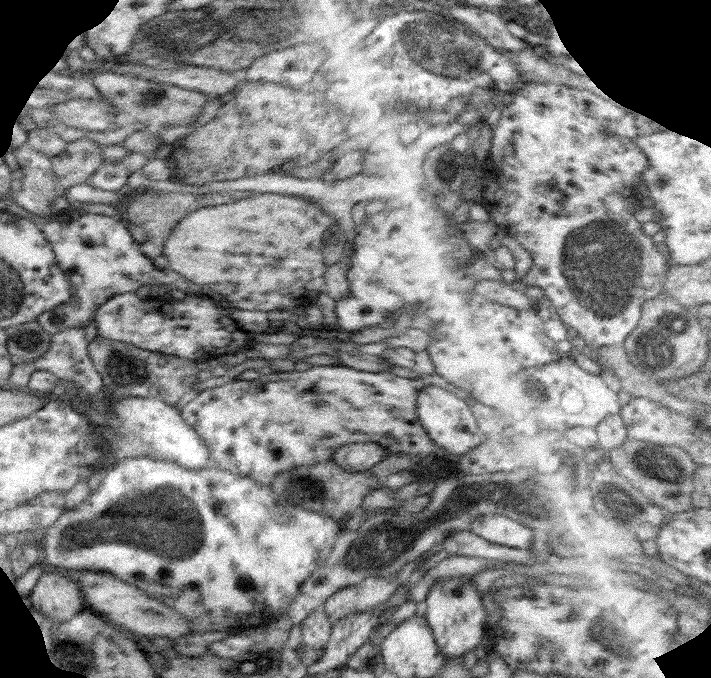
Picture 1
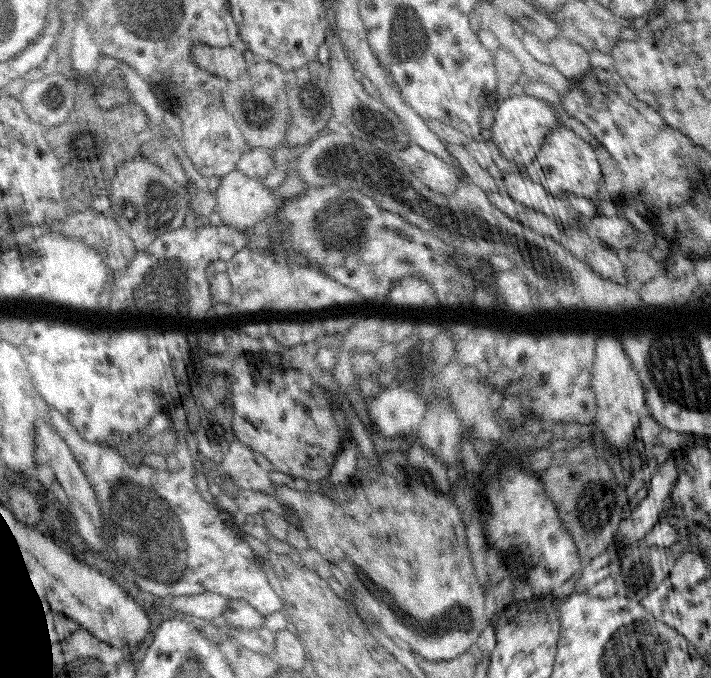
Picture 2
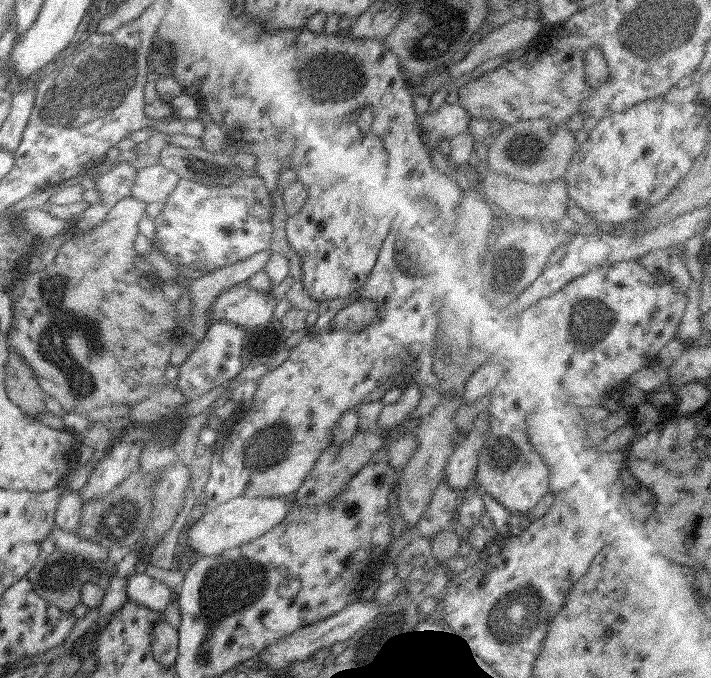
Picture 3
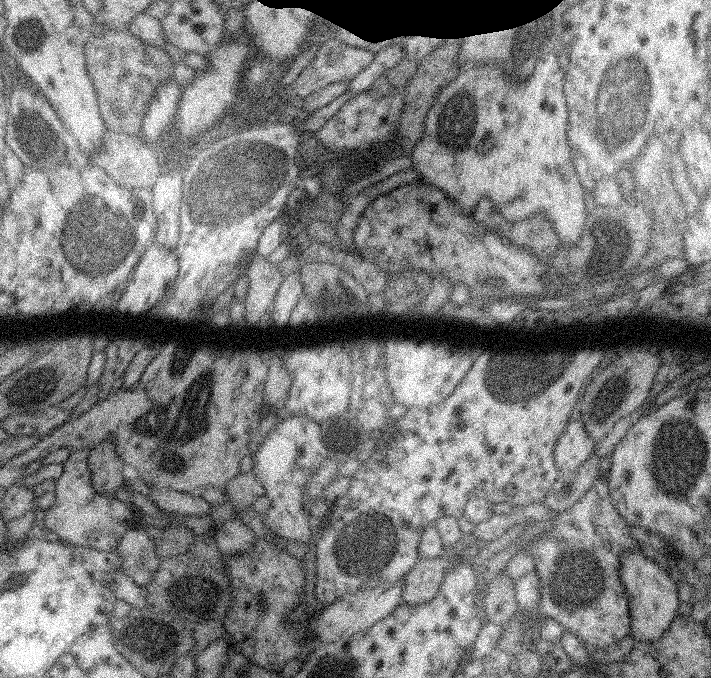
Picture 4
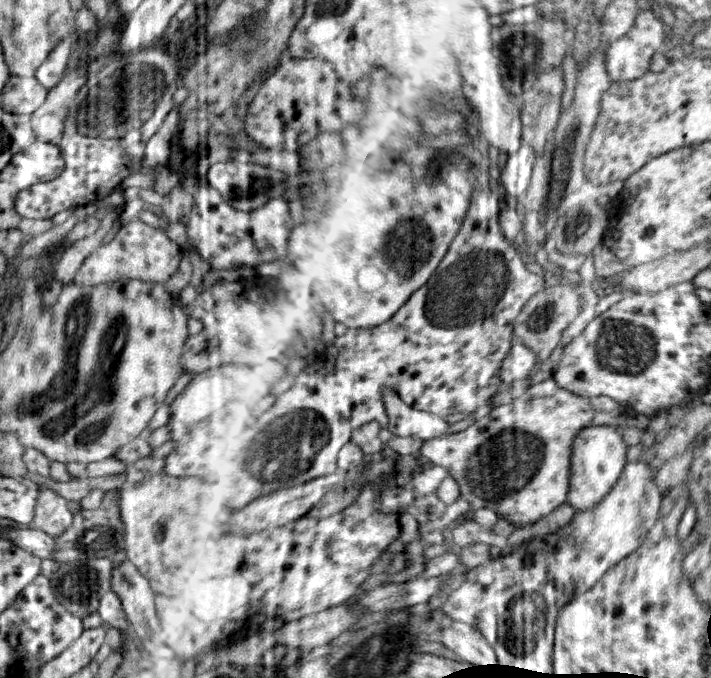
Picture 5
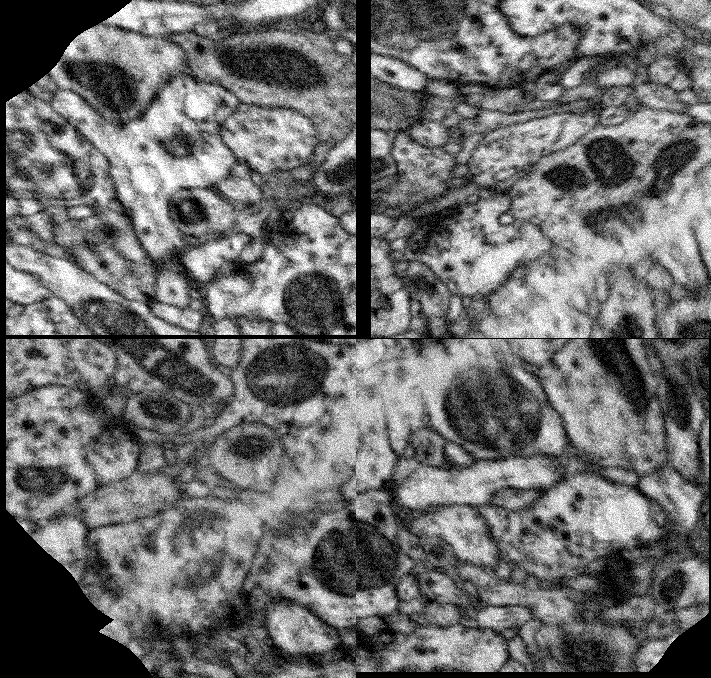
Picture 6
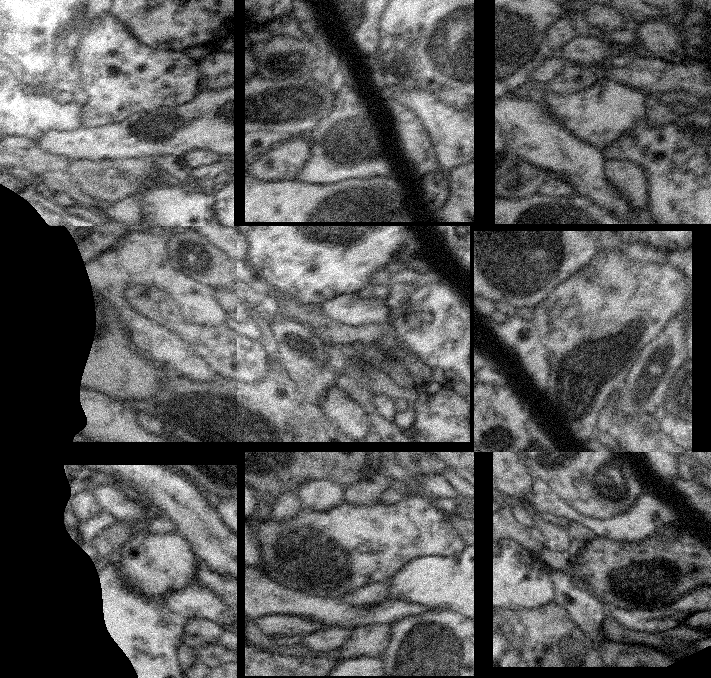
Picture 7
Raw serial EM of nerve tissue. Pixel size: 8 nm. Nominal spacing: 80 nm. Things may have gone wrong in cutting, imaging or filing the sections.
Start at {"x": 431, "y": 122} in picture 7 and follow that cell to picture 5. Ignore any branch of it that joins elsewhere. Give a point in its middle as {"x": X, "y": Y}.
{"x": 406, "y": 421}

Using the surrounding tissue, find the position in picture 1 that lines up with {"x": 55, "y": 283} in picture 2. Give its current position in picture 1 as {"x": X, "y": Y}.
{"x": 702, "y": 228}

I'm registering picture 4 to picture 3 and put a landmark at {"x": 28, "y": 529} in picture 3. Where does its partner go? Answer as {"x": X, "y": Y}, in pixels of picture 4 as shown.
{"x": 97, "y": 582}

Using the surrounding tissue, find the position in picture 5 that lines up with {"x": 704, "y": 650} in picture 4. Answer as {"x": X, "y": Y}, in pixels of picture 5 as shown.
{"x": 645, "y": 503}

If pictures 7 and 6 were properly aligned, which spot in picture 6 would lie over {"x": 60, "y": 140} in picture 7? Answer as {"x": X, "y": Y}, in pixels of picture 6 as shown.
{"x": 25, "y": 265}

